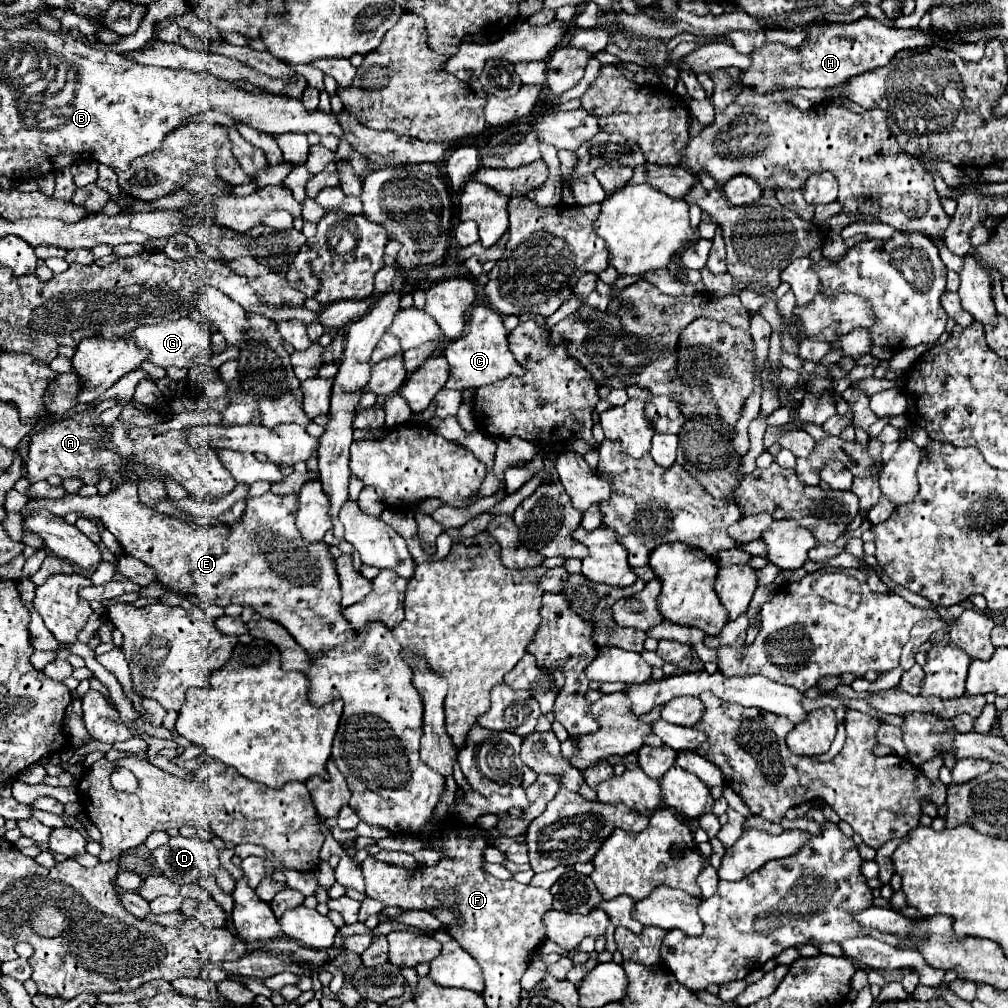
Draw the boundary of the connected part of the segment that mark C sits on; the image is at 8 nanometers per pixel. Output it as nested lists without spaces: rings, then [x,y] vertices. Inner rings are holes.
[[[475,306],[469,318],[469,332],[455,340],[449,342],[449,346],[443,350],[445,358],[449,362],[449,380],[445,388],[453,390],[463,390],[463,388],[481,388],[487,384],[493,384],[505,376],[521,376],[523,368],[517,364],[513,354],[509,352],[507,344],[509,330],[503,326],[501,314],[487,306]]]

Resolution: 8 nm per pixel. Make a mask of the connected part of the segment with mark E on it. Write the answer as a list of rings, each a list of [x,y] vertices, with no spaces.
[[[123,484],[107,496],[85,498],[69,494],[61,500],[43,498],[29,502],[23,516],[35,508],[45,508],[57,516],[75,512],[83,518],[103,518],[123,552],[153,568],[157,580],[169,590],[183,596],[197,596],[221,608],[229,604],[251,606],[263,618],[289,628],[289,634],[309,654],[327,652],[351,640],[353,628],[349,628],[349,622],[341,616],[341,588],[335,558],[331,558],[325,542],[305,544],[297,532],[297,492],[285,496],[267,492],[249,498],[245,514],[231,526],[193,526],[153,512],[139,502],[135,484]]]

